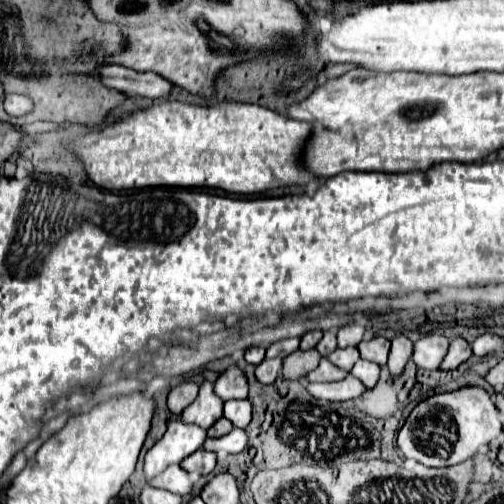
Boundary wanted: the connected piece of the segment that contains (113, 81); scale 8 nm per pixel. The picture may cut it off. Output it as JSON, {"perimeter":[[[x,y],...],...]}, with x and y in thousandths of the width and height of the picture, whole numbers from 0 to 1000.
{"perimeter":[[[206,129],[206,137],[198,137],[198,149],[210,173],[234,177],[254,188],[282,188],[294,196],[325,196],[345,177],[337,161],[310,145],[266,141],[242,129]]]}

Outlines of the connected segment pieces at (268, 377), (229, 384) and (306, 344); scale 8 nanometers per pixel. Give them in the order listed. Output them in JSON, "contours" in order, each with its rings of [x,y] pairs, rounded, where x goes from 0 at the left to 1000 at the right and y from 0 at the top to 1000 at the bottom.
{"contours":[[[[524,712],[516,724],[508,724],[508,752],[524,764],[544,760],[560,732],[560,712]]],[[[456,724],[425,760],[425,780],[440,796],[456,792],[488,792],[492,788],[492,756],[484,736],[472,724]]],[[[611,657],[607,665],[599,665],[599,677],[595,677],[595,692],[607,696],[607,692],[619,692],[639,669],[639,657]]]]}

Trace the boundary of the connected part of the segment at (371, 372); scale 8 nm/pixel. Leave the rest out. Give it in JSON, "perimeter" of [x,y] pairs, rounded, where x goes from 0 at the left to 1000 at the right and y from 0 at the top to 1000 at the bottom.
{"perimeter":[[[714,712],[714,716],[698,728],[694,740],[698,740],[702,748],[710,748],[730,772],[738,772],[738,768],[746,764],[750,748],[754,748],[754,728],[750,728],[746,720],[738,720],[738,716],[722,716],[722,712]]]}

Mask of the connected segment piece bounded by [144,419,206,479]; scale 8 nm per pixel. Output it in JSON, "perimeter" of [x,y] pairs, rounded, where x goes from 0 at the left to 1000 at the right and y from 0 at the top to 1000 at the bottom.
{"perimeter":[[[357,831],[333,843],[325,867],[290,899],[286,938],[294,950],[325,935],[341,919],[357,919],[365,907],[381,903],[409,875],[409,855],[393,843],[373,843]]]}

